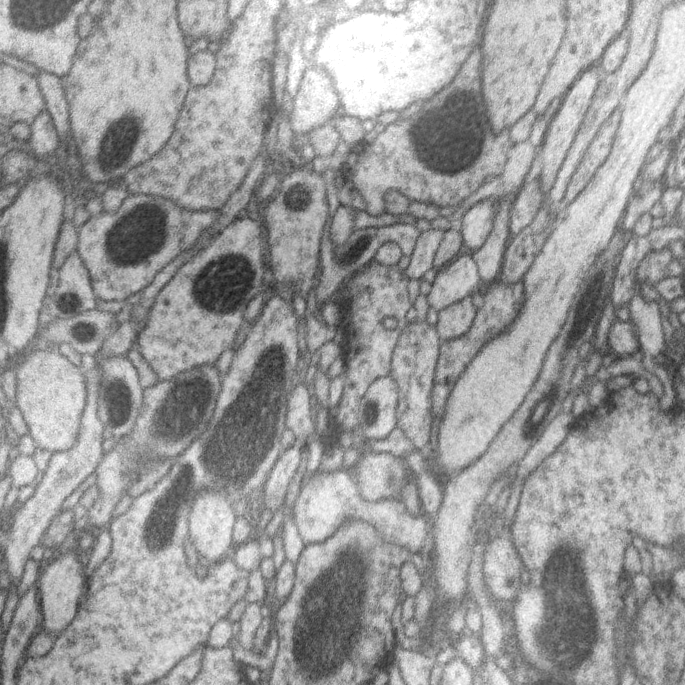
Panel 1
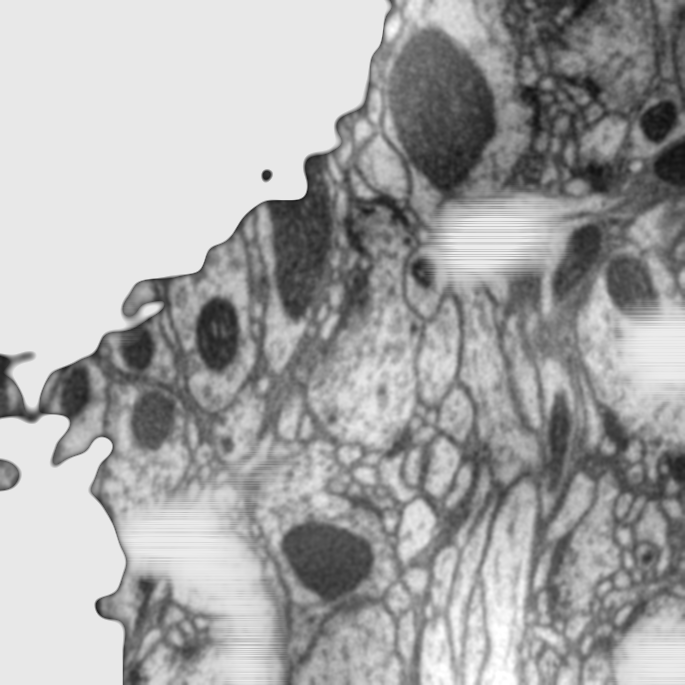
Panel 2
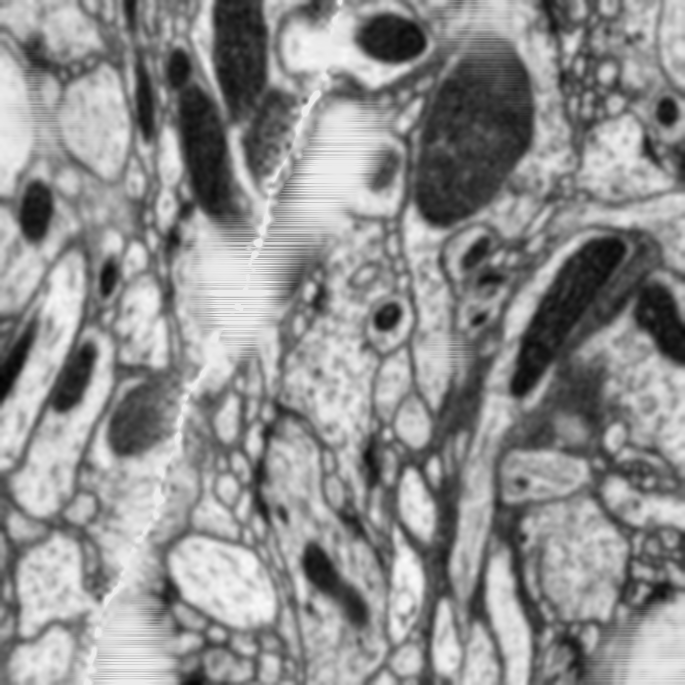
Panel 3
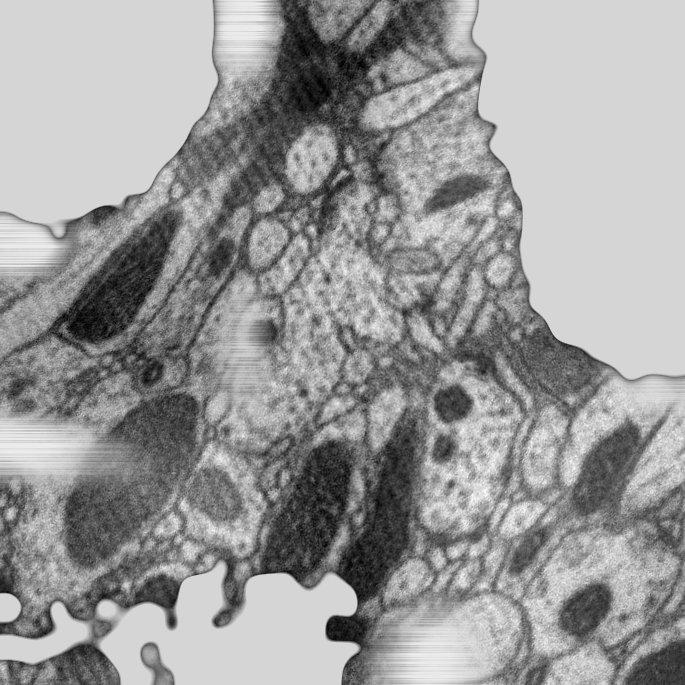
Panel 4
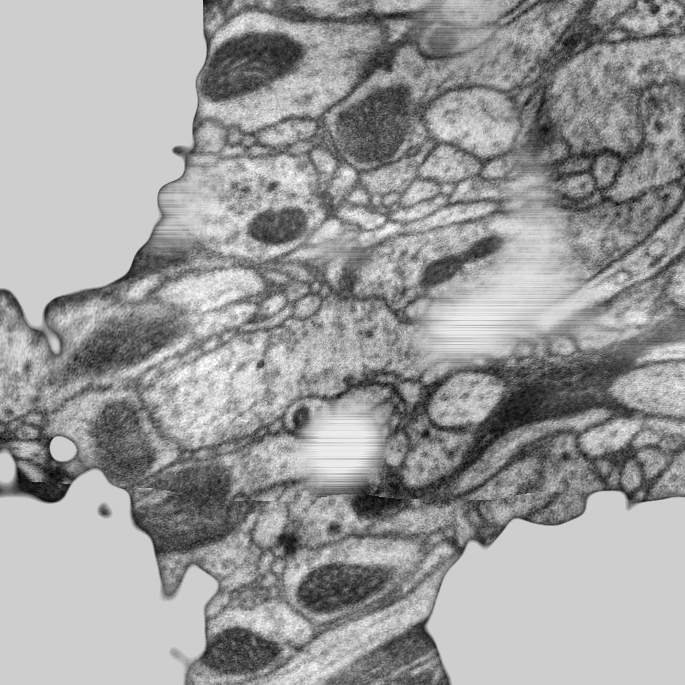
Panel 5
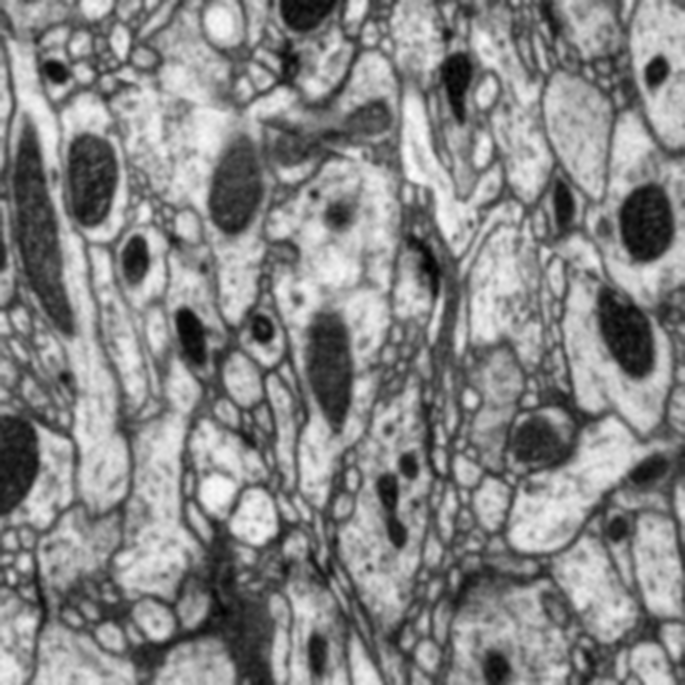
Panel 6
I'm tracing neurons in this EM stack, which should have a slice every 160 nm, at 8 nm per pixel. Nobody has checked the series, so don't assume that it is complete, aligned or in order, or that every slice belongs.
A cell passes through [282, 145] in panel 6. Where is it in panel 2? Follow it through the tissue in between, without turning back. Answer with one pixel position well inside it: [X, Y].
[381, 166]

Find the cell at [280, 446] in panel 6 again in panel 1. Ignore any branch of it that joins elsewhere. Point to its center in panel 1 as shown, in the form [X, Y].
[412, 365]

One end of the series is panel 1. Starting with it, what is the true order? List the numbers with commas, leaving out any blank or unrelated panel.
1, 2, 3, 4, 5, 6

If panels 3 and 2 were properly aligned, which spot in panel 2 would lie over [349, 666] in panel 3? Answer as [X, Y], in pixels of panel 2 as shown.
[326, 606]

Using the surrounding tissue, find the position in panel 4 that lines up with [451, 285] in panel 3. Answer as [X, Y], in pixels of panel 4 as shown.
[196, 349]

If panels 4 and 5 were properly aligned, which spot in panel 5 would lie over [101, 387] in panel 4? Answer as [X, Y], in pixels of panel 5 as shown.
[251, 573]

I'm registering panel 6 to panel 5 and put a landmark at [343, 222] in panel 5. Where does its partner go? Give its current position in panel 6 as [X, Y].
[467, 394]

